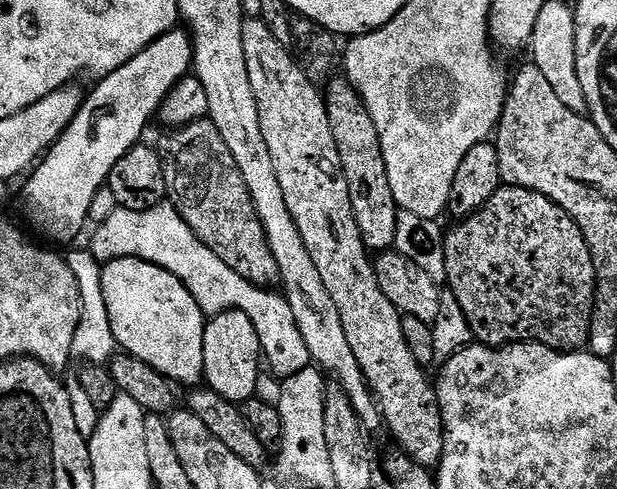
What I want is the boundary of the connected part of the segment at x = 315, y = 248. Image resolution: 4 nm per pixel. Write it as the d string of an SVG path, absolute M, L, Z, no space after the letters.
M247 18L243 22L243 58L247 58L247 78L251 82L251 94L255 94L255 106L259 106L259 127L263 129L263 139L271 150L271 162L275 162L275 178L279 178L279 186L283 186L283 202L287 202L287 210L291 210L295 226L299 226L299 238L303 238L303 246L307 246L307 254L311 254L315 270L319 270L319 278L323 278L327 294L331 294L331 299L335 301L335 310L339 310L339 318L343 322L343 334L347 334L351 351L381 410L384 427L389 427L400 451L424 468L436 469L441 462L445 441L437 390L434 381L425 377L426 369L418 364L415 354L411 354L407 338L403 338L402 315L395 305L387 302L387 294L383 294L379 286L371 253L359 234L359 226L351 210L347 174L343 174L343 162L339 162L339 146L335 146L335 134L331 134L322 89L311 83L307 74L303 74L292 51L279 42L275 34L271 34L260 18Z

